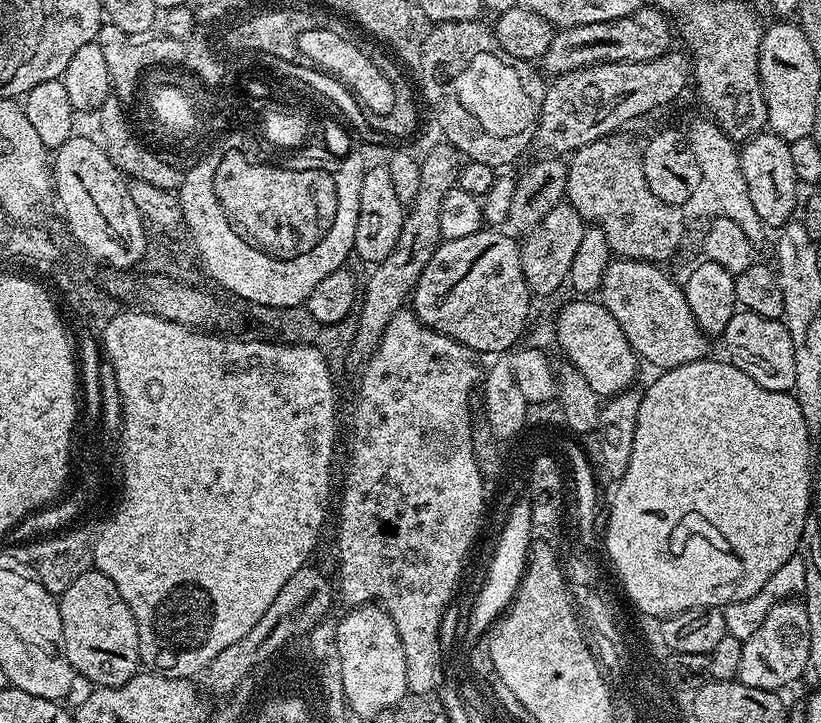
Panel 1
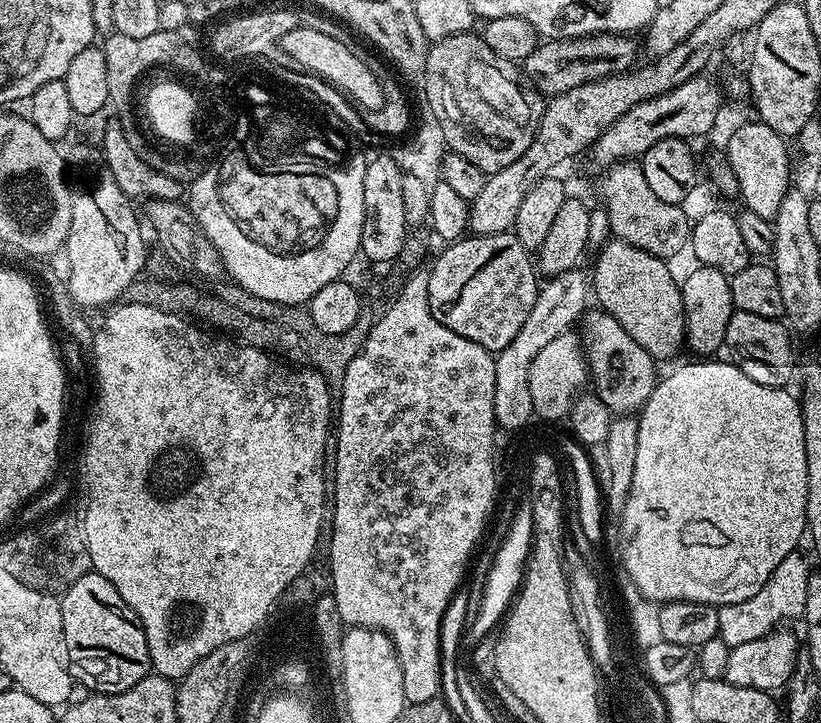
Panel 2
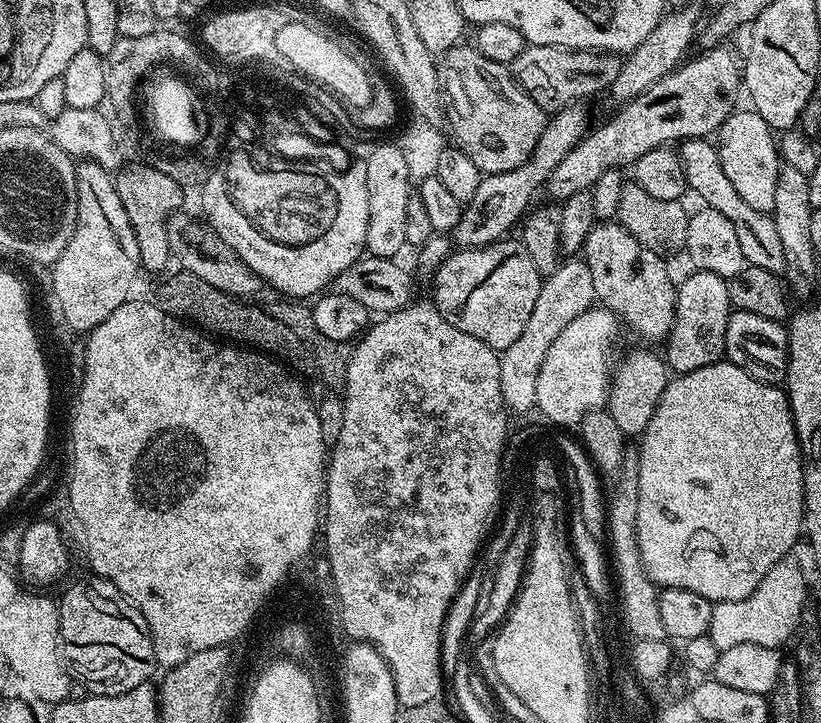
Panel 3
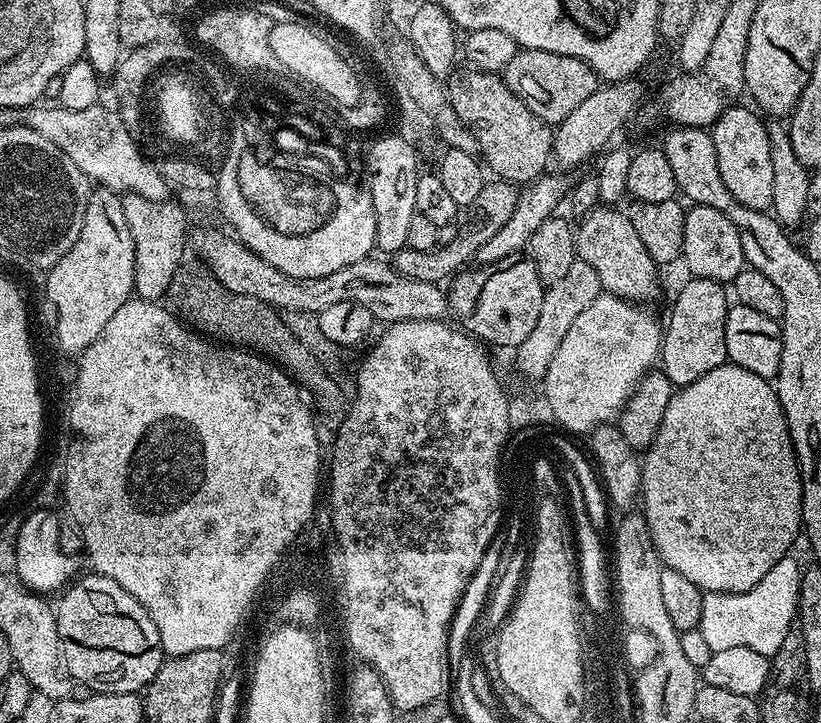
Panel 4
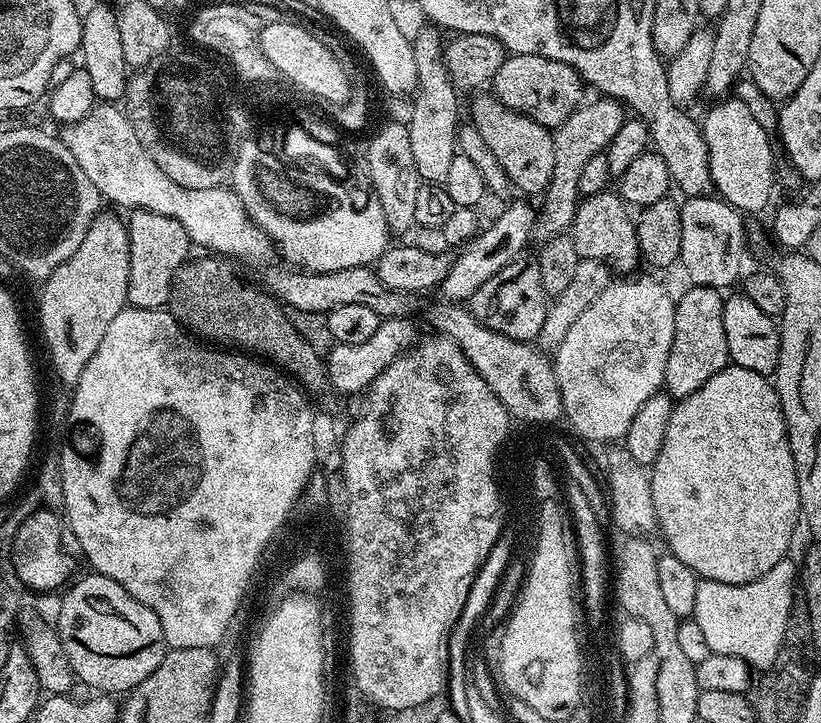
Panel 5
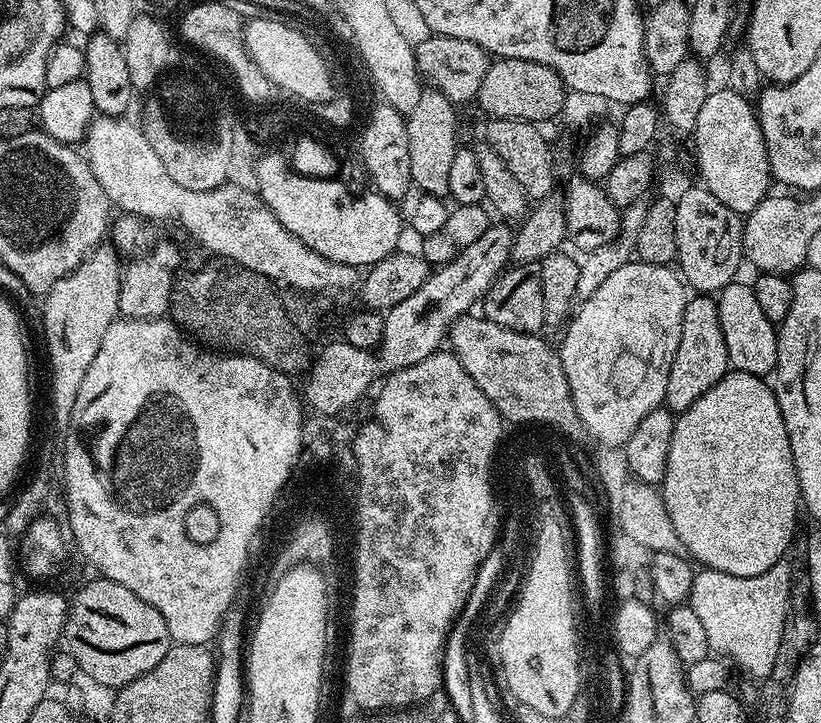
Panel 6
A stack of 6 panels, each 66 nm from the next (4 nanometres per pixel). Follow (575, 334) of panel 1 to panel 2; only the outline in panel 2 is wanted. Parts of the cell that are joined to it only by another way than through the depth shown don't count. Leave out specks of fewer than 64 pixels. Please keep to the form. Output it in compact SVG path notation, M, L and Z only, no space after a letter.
M603 310L595 311L585 311L578 328L584 359L588 361L590 384L596 387L594 395L616 416L639 413L656 385L657 361L646 350L642 350L642 346L638 346L638 342L634 342L626 330L622 330L618 318Z

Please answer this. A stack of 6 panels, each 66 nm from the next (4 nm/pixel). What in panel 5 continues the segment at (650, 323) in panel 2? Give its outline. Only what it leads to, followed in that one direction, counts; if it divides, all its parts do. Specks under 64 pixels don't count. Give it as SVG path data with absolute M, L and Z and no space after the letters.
M605 190L593 196L583 197L576 206L570 235L581 260L601 260L613 273L635 273L636 263L638 265L641 263L636 221L629 205L625 204L615 191Z

